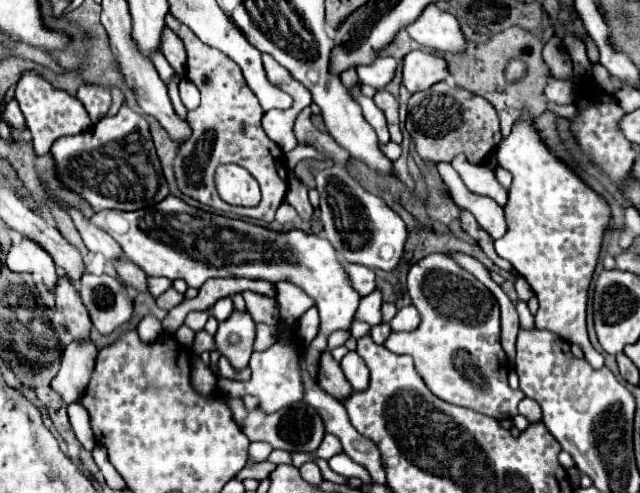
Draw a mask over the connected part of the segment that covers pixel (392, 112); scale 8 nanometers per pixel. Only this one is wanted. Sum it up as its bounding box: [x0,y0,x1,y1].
[373,90,401,144]

